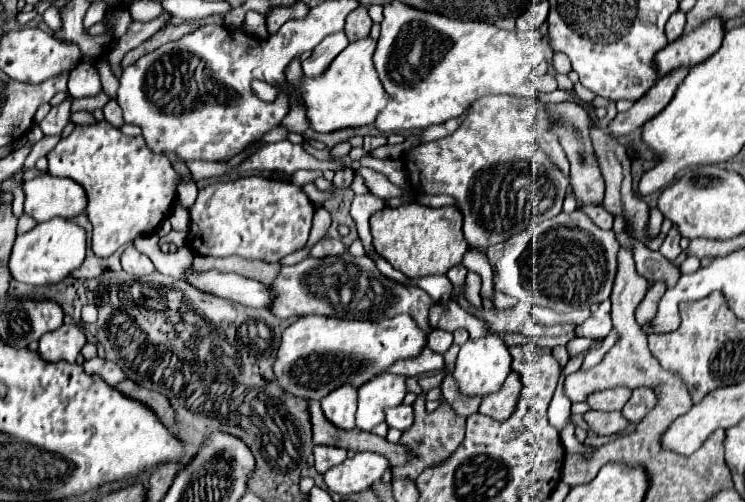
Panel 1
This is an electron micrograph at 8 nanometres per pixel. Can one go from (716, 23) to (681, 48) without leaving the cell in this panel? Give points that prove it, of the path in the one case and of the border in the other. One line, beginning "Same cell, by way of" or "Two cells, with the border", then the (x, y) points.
Same cell, by way of (700, 37)

